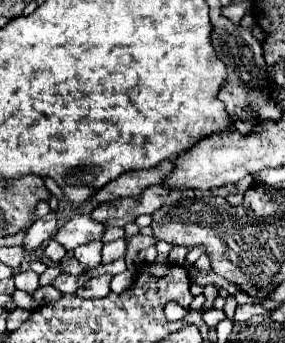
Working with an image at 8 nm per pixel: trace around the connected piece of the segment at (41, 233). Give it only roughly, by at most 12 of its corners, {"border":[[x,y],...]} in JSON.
{"border":[[51,211],[29,227],[25,251],[33,251],[55,235],[59,211]]}

